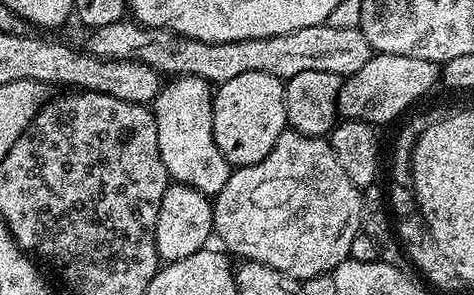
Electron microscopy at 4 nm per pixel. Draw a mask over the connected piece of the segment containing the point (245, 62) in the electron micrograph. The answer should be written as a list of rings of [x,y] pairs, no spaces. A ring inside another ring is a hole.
[[[124,17],[113,25],[94,28],[92,35],[95,36],[89,51],[102,59],[136,59],[164,76],[193,75],[212,85],[233,81],[233,77],[241,77],[241,73],[269,73],[284,81],[297,77],[297,73],[309,73],[309,69],[340,77],[356,73],[371,59],[373,52],[369,41],[365,41],[358,26],[331,26],[330,22],[325,22],[277,37],[210,43],[166,31],[164,27],[144,27],[142,23]]]

